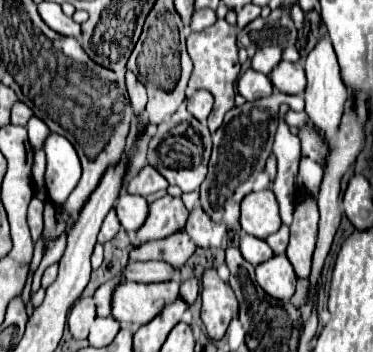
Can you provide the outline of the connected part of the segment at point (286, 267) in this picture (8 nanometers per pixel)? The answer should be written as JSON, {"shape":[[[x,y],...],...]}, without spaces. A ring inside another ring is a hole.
{"shape":[[[273,256],[271,260],[259,264],[255,268],[255,276],[257,276],[257,284],[271,298],[277,298],[281,302],[289,302],[289,298],[295,292],[297,276],[287,256]]]}

